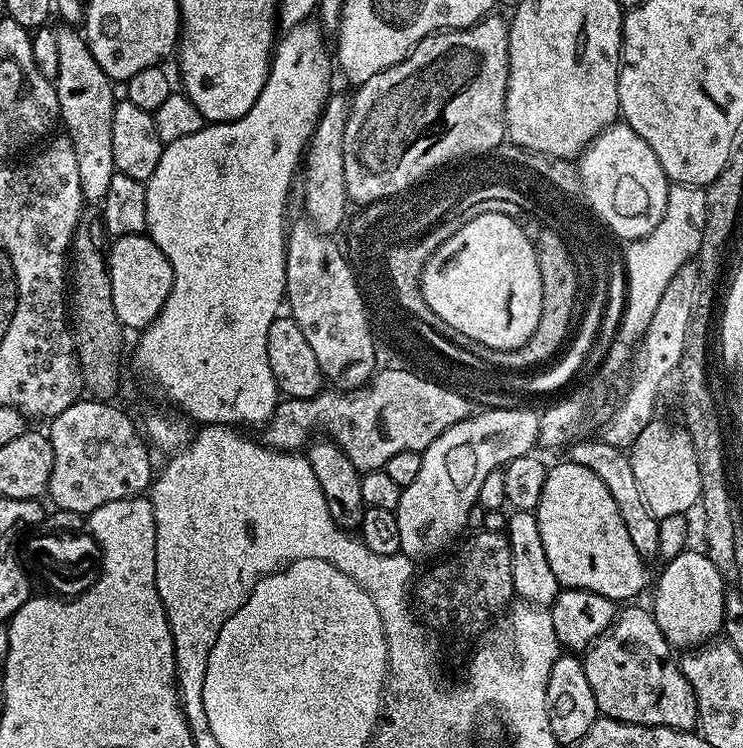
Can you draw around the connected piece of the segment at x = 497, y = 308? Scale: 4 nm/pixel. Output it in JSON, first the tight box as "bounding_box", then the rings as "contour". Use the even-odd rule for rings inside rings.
{"bounding_box":[420,213,543,350],"contour":[[[488,213],[466,222],[448,241],[438,245],[435,254],[424,264],[420,294],[428,311],[448,322],[454,330],[482,342],[482,346],[498,350],[514,350],[522,346],[534,334],[542,315],[543,280],[535,246],[521,221],[506,213]]]}

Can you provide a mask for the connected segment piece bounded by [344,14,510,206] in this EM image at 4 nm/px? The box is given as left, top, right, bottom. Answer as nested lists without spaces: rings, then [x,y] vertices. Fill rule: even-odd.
[[[489,14],[469,28],[434,32],[422,38],[422,42],[418,42],[402,62],[375,72],[355,89],[356,97],[353,95],[350,100],[344,135],[344,177],[348,198],[353,205],[365,206],[384,193],[393,194],[397,188],[403,188],[409,181],[416,180],[425,169],[445,161],[445,157],[472,148],[472,132],[476,132],[480,124],[484,126],[484,122],[500,122],[503,94],[508,89],[510,42],[508,20],[496,15]],[[442,106],[448,112],[448,134],[442,138],[442,144],[434,144],[440,138],[434,134],[424,136],[420,130],[432,124]]]

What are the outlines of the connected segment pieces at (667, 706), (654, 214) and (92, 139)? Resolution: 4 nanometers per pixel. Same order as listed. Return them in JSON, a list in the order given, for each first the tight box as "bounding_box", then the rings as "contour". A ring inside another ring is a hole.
[{"bounding_box":[583,606,698,732],"contour":[[[636,606],[619,609],[612,627],[592,643],[583,657],[597,713],[627,724],[677,728],[679,732],[695,729],[698,721],[694,690],[686,682],[686,674],[682,674],[672,645],[658,630],[658,622],[647,607],[632,607]]]},{"bounding_box":[582,122,670,242],"contour":[[[623,122],[605,128],[593,140],[596,148],[588,152],[588,160],[582,161],[582,182],[588,184],[590,206],[604,215],[613,237],[621,236],[624,242],[631,242],[650,235],[663,218],[670,187],[654,150]]]},{"bounding_box":[54,26,118,205],"contour":[[[60,26],[55,29],[58,38],[58,78],[54,81],[60,107],[58,120],[64,123],[63,131],[74,146],[74,158],[78,161],[78,178],[82,182],[82,194],[89,205],[99,205],[106,198],[106,190],[110,187],[110,178],[117,172],[114,166],[116,157],[116,135],[113,133],[114,106],[118,99],[117,93],[112,93],[114,82],[94,62],[94,54],[90,54],[88,41],[75,27]]]}]

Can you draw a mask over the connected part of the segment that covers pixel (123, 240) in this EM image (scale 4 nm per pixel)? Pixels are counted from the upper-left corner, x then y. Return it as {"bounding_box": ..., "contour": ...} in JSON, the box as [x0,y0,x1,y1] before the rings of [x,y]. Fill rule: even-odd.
{"bounding_box":[107,234,172,330],"contour":[[[146,234],[118,236],[107,249],[110,290],[114,290],[114,314],[118,314],[125,329],[143,330],[158,318],[162,306],[172,289],[172,267],[158,250],[158,246]]]}

